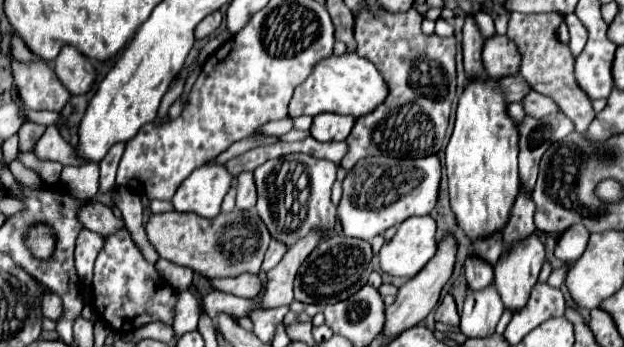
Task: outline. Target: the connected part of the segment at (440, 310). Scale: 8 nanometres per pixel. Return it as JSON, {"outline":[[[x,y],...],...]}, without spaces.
{"outline":[[[446,295],[440,305],[436,307],[436,321],[450,325],[450,327],[458,327],[460,325],[460,315],[456,311],[456,303],[452,295]]]}

